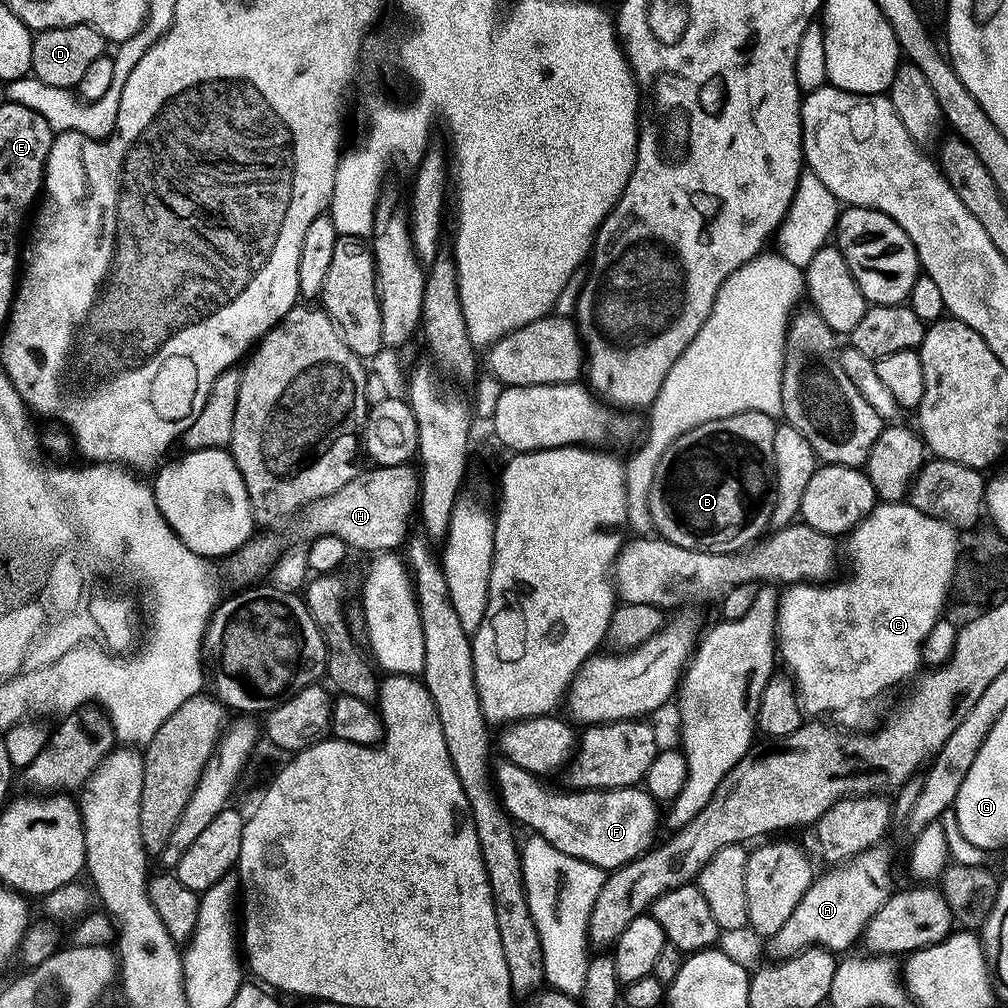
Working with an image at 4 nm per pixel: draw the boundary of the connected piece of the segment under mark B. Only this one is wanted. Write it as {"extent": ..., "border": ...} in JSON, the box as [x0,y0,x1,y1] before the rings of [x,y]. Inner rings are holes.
{"extent":[650,412,777,554],"border":[[[739,412],[730,414],[726,418],[718,418],[706,422],[702,426],[694,426],[694,430],[681,432],[675,438],[667,441],[662,458],[654,470],[654,482],[650,486],[650,518],[655,535],[661,540],[674,542],[674,546],[686,546],[686,550],[702,550],[710,554],[726,554],[727,552],[738,552],[761,539],[769,531],[772,522],[772,507],[776,497],[776,467],[774,466],[774,430],[777,421],[771,416],[761,412]]]}

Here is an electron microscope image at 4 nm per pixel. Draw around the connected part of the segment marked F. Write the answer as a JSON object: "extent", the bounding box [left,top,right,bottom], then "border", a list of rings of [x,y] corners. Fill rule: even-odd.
{"extent":[490,760,662,870],"border":[[[497,760],[497,764],[495,761],[491,765],[490,776],[504,811],[517,825],[525,824],[529,833],[541,835],[546,842],[550,842],[555,849],[569,855],[570,858],[584,860],[603,870],[615,870],[644,855],[657,843],[656,827],[662,824],[662,812],[656,809],[659,808],[658,801],[643,787],[551,792],[541,777],[522,770],[522,766],[514,766],[514,762],[509,760]]]}

